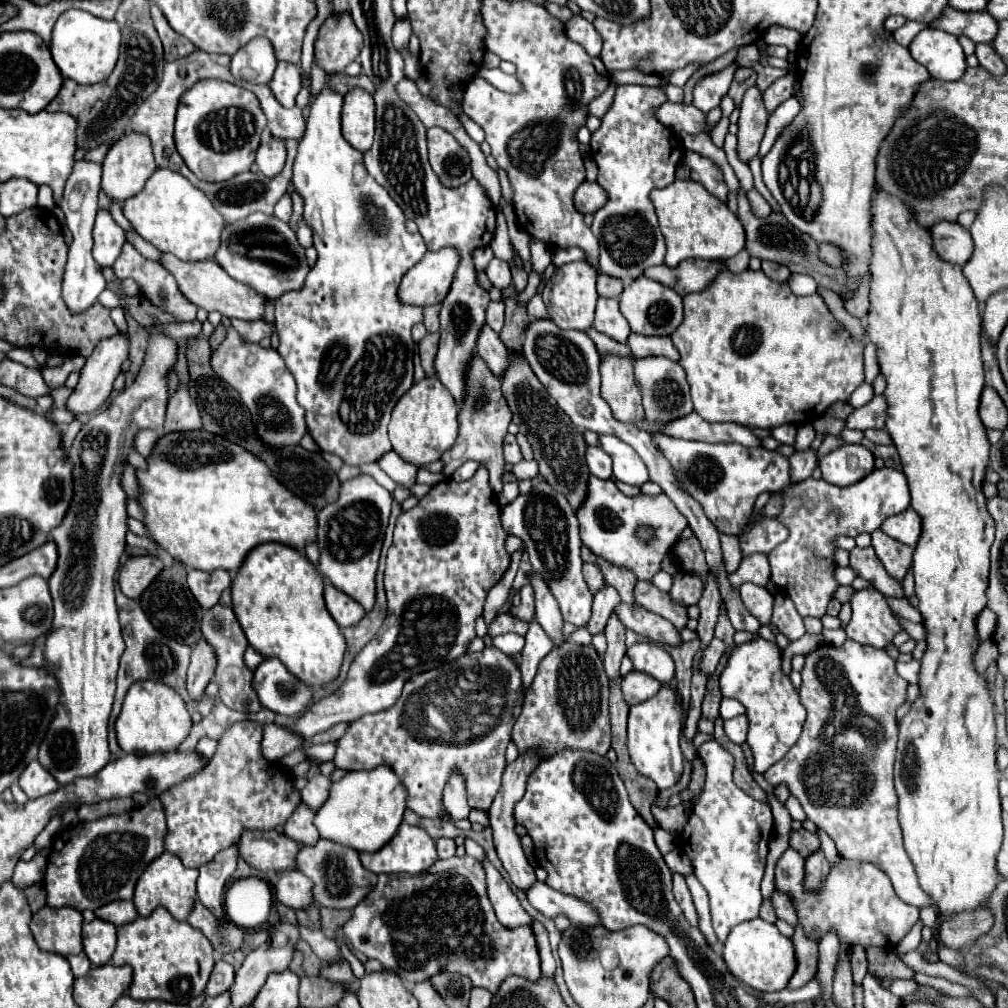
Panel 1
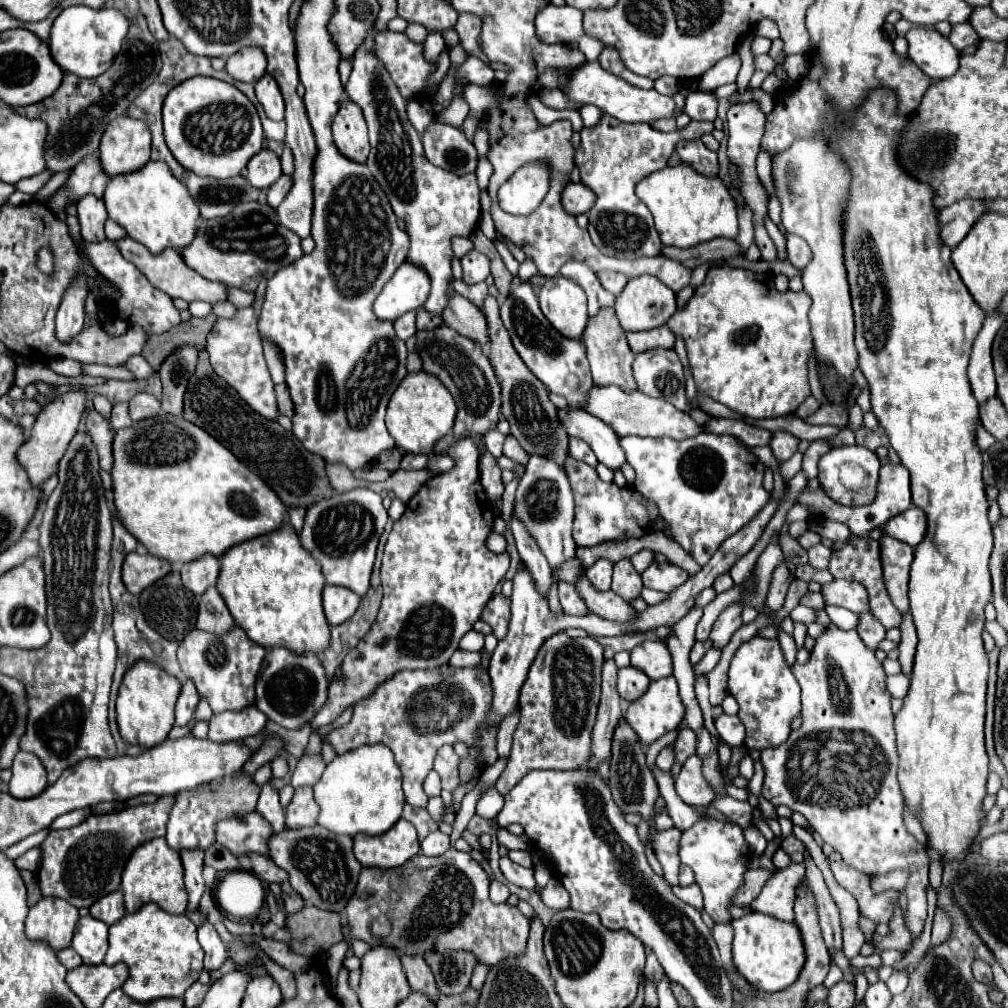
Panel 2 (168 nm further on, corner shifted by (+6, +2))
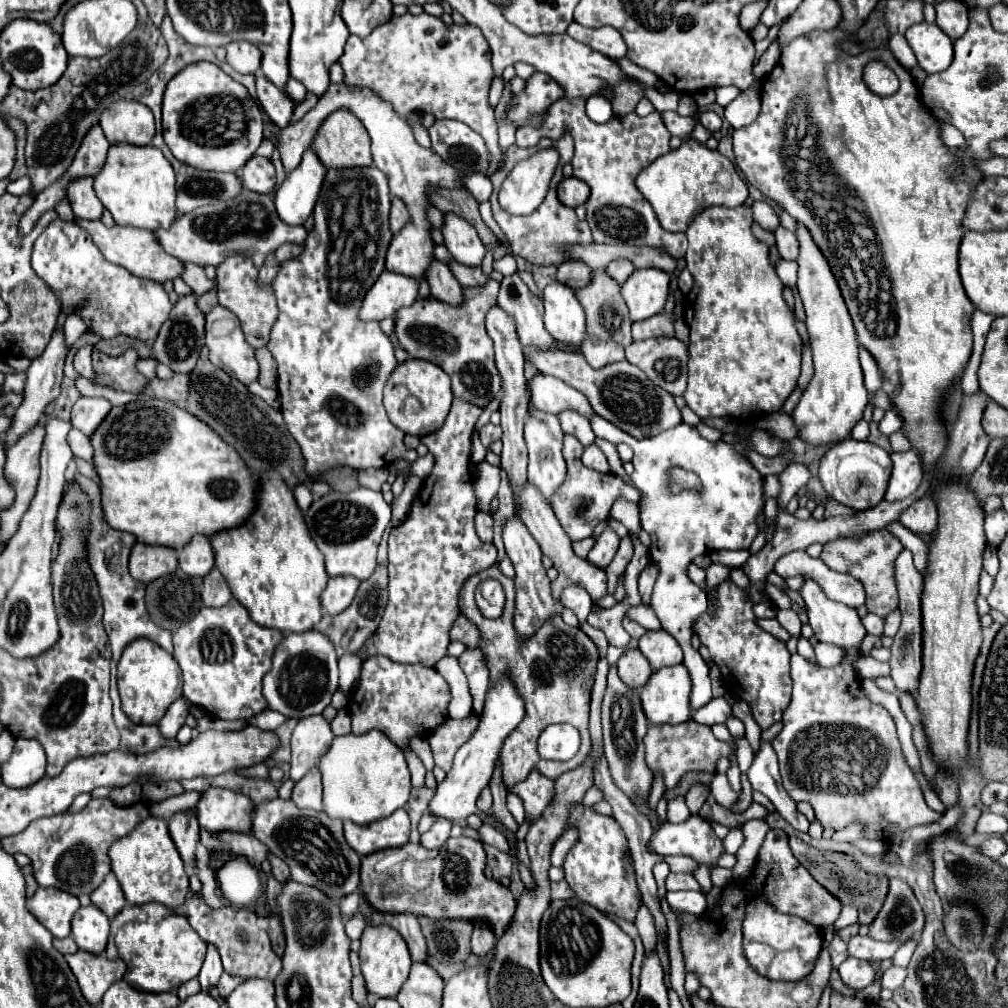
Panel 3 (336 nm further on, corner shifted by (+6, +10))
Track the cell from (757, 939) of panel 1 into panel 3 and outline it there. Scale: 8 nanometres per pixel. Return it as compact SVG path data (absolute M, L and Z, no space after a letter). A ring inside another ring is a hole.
M763 899L751 901L747 907L747 917L743 921L743 949L751 967L763 975L777 981L801 981L805 979L819 957L823 947L823 935L811 923L773 911Z

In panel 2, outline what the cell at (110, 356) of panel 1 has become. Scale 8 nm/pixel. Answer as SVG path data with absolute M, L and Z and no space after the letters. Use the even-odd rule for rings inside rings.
M71 389L63 397L49 401L41 409L41 413L39 413L39 417L37 417L37 421L35 421L31 433L29 433L27 443L17 453L19 463L27 469L33 485L41 487L45 483L45 479L51 473L57 471L57 463L63 457L65 447L73 439L73 435L75 435L75 431L77 431L77 427L81 423L81 417L85 413L85 409L87 409L87 391L85 389L79 389L79 391L77 389Z

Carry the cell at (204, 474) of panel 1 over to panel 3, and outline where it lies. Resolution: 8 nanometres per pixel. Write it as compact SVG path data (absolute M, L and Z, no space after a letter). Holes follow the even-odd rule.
M149 397L149 399L135 399L127 405L119 405L113 407L107 417L101 421L101 425L91 433L91 445L93 445L93 467L97 471L99 477L99 487L101 487L101 507L103 507L103 517L109 523L109 527L117 529L117 531L127 531L131 535L137 537L137 541L143 541L147 545L165 545L165 547L173 547L173 549L181 549L185 543L189 543L189 539L197 533L201 535L215 535L217 531L223 529L231 529L237 523L243 523L249 515L251 515L251 507L255 501L255 489L257 489L257 481L253 477L253 473L247 469L247 465L241 461L241 457L237 455L237 451L227 445L215 431L211 431L203 421L199 421L195 415L189 415L189 411L177 407L171 401L165 399L157 399L157 397Z

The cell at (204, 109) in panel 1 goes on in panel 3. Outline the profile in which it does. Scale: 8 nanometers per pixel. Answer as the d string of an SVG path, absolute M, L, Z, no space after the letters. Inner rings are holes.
M201 61L177 73L163 95L163 139L171 153L201 171L241 169L263 141L263 119L245 87L217 65Z

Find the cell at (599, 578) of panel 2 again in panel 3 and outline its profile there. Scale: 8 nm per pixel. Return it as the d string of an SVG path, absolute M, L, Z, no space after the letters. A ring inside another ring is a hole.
M607 525L607 527L603 529L601 537L597 539L595 547L589 551L587 559L589 559L591 563L595 563L599 569L605 569L605 567L611 563L611 559L615 557L617 549L619 549L619 537L617 537L617 533Z

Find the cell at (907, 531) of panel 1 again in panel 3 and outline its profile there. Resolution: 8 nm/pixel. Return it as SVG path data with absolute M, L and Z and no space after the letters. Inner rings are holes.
M931 497L919 499L909 511L905 511L905 515L901 515L901 523L913 533L933 533L937 529L937 519L937 503Z

